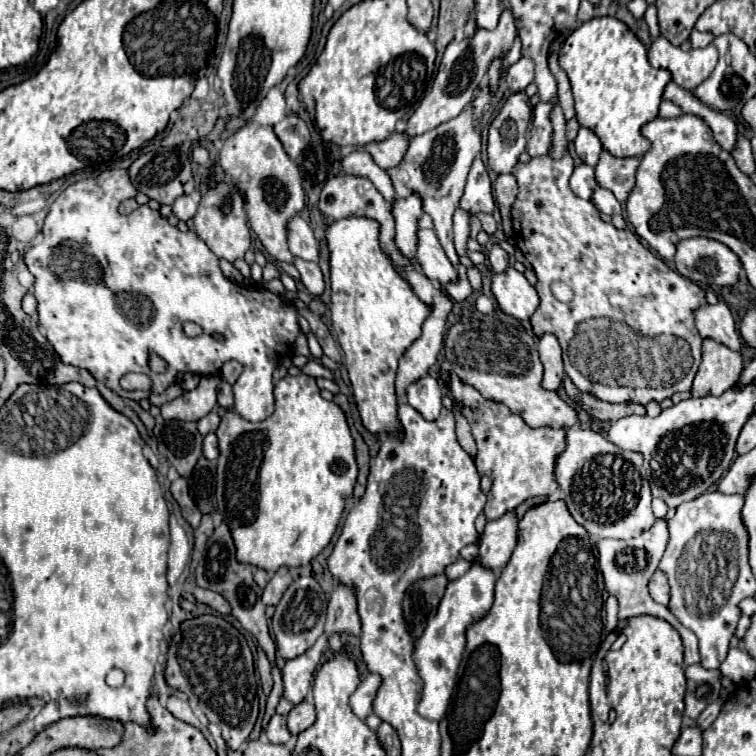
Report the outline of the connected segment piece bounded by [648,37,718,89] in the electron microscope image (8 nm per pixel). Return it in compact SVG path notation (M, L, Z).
M660 37L652 41L648 57L652 65L668 69L672 73L672 81L676 81L682 89L694 89L712 75L718 51L714 45L682 51L680 47L668 43L668 39Z

